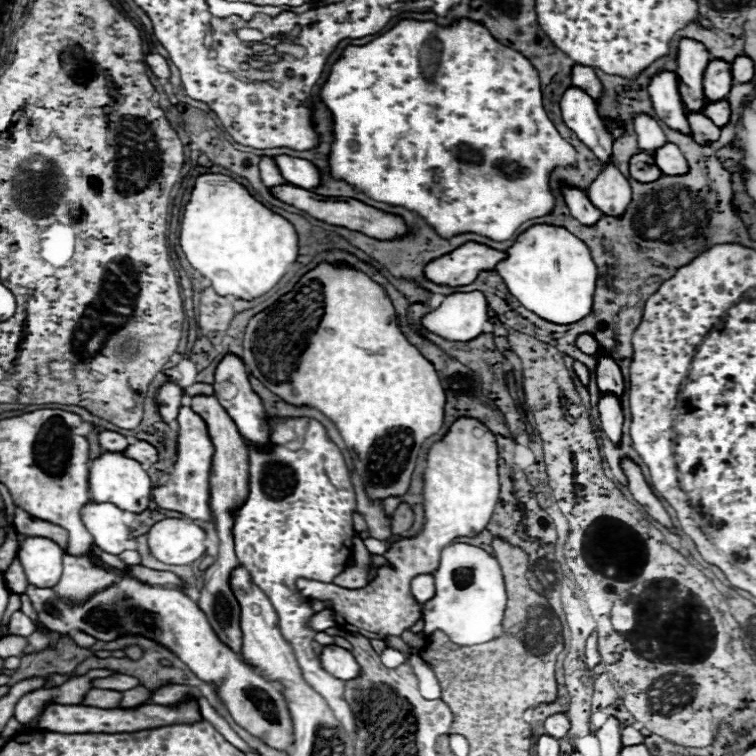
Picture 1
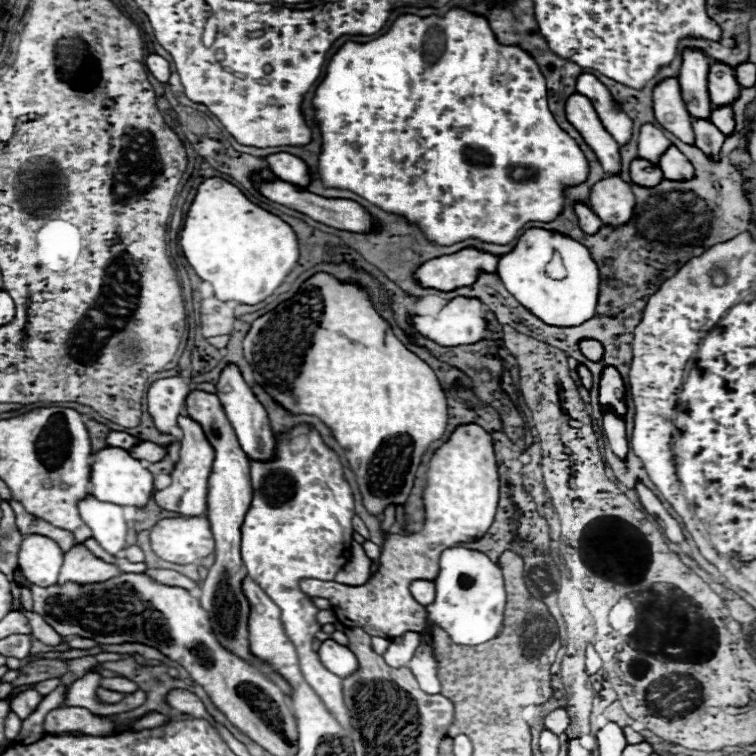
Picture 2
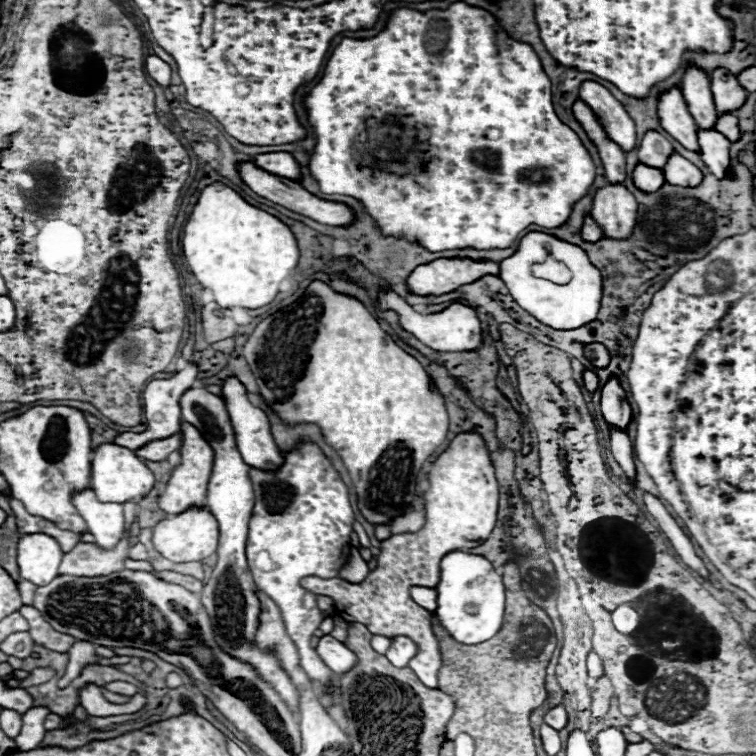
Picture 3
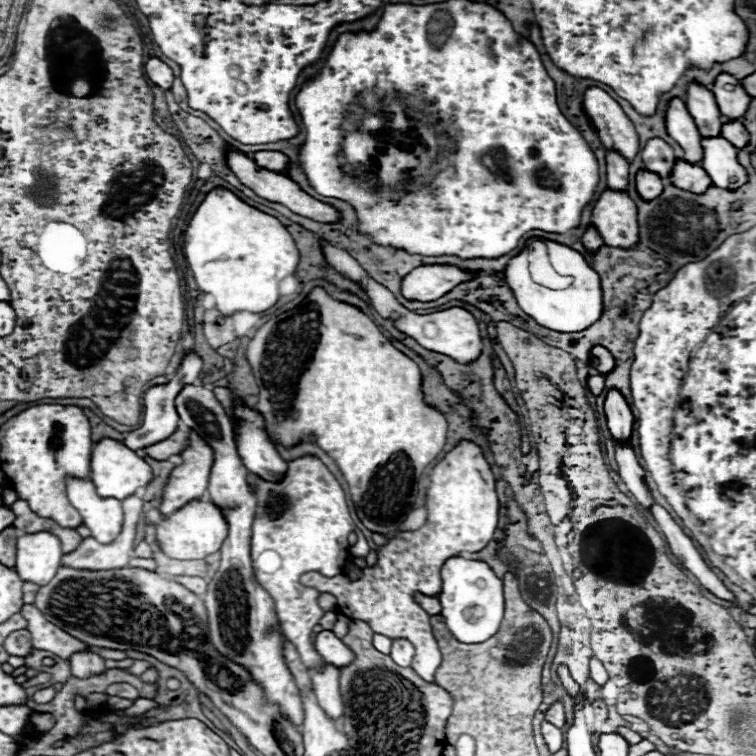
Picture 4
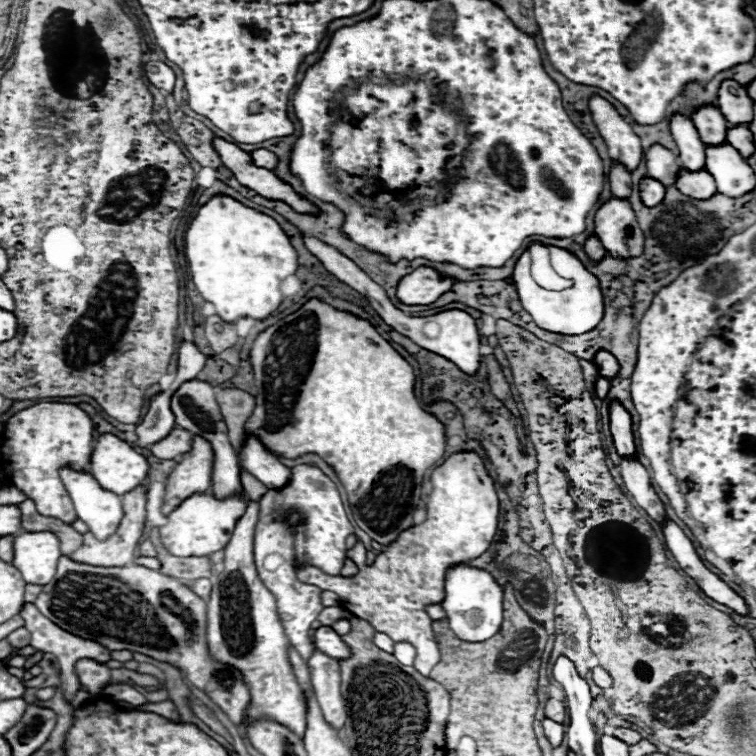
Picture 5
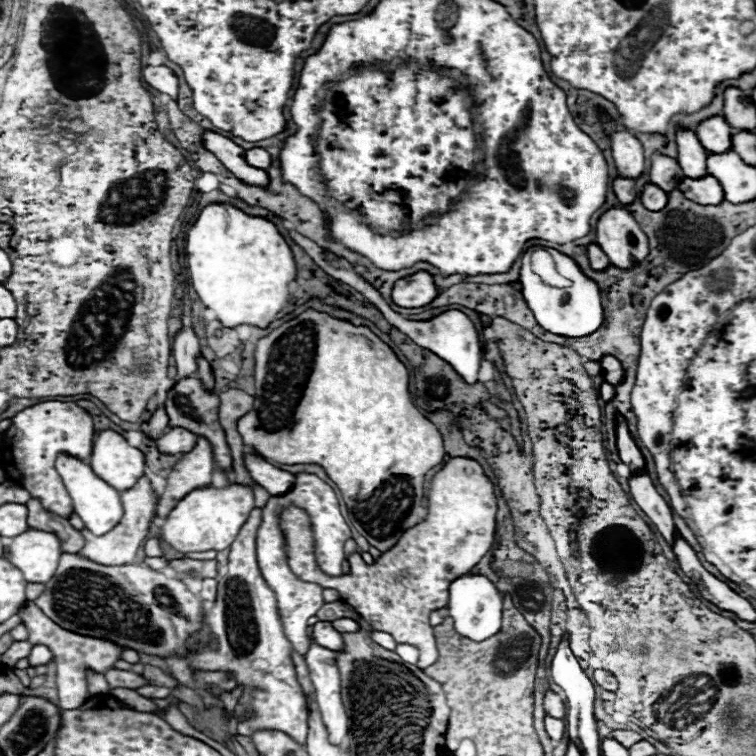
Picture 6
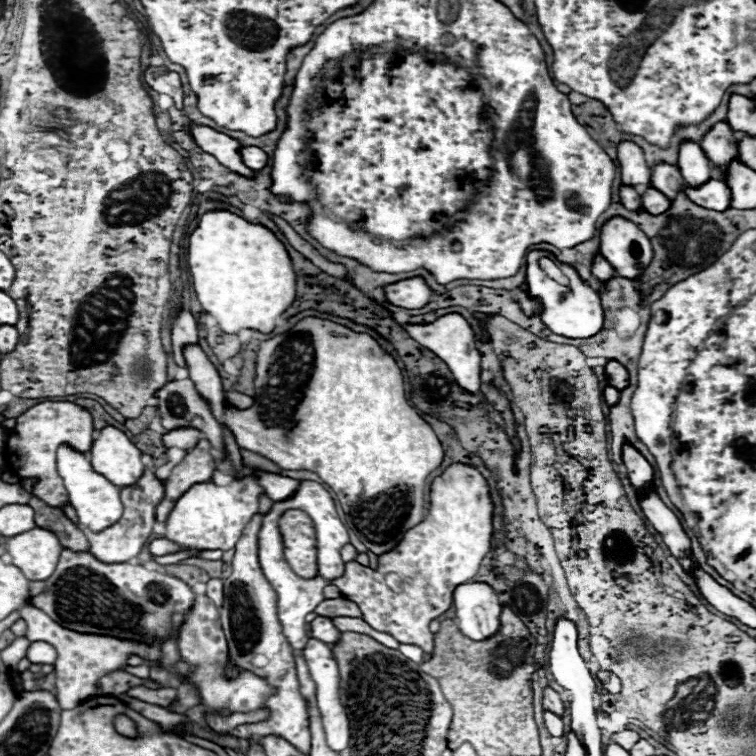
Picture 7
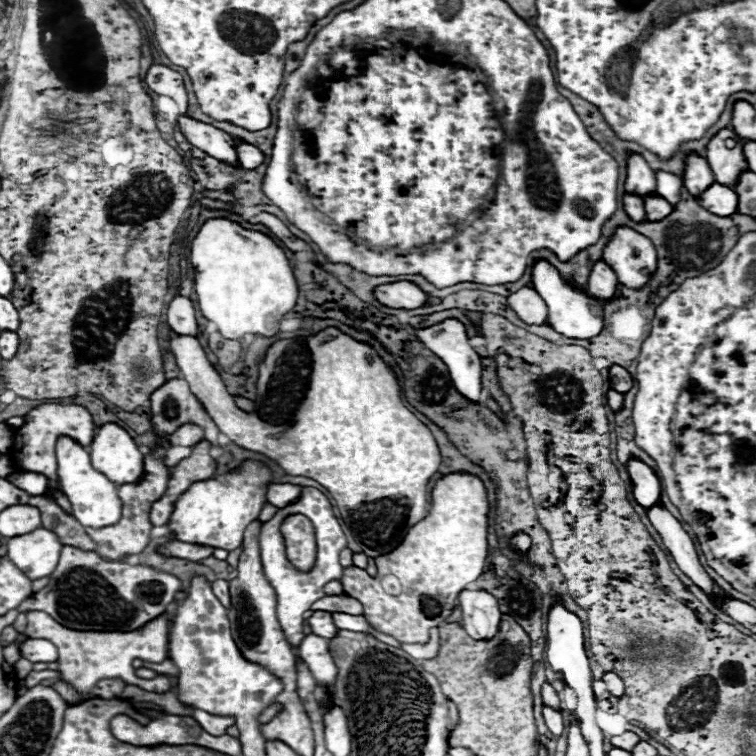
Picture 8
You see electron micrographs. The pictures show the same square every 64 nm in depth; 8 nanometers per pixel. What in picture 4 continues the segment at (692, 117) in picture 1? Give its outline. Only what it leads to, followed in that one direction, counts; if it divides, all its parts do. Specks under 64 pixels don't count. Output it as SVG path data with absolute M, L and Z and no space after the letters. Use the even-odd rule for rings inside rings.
M702 138L704 158L700 166L710 174L716 186L724 188L738 188L746 178L746 170L736 162L736 148L724 138Z

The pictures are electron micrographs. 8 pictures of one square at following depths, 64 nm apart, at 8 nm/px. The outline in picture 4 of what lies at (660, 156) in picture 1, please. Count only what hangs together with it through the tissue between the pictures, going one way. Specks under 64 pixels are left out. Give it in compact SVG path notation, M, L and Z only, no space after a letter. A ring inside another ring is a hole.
M676 160L674 168L670 172L670 184L682 190L690 190L690 192L704 192L710 186L710 176L704 172L704 168L700 166L692 166L690 162L684 160Z

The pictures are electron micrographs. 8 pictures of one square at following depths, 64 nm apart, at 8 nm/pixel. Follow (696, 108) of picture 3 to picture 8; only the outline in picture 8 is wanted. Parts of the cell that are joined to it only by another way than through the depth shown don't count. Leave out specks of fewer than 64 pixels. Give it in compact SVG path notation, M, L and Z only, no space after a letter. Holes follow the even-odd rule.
M722 128L710 138L706 146L706 160L716 182L724 186L734 186L738 174L748 170L748 162L742 154L742 140L730 128Z

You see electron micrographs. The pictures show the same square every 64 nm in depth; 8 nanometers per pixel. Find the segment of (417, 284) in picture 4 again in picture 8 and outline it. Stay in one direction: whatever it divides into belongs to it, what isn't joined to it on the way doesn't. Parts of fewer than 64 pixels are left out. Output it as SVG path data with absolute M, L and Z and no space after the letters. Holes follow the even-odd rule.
M394 282L376 288L376 298L388 308L404 308L414 310L424 306L428 296L414 282Z

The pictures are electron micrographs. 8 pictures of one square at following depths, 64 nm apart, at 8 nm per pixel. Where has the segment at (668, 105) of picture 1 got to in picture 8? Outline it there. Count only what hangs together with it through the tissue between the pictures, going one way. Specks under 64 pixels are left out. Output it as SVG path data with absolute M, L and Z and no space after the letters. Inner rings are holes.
M692 152L684 160L682 180L684 180L684 186L688 188L688 192L692 196L698 196L714 182L714 174L712 174L706 158L698 156L696 152Z

